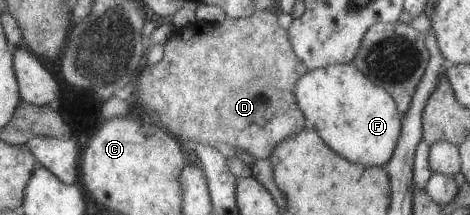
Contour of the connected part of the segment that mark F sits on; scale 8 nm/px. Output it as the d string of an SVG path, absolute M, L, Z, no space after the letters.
M352 63L308 70L296 82L294 96L305 125L316 130L322 141L341 158L362 166L380 167L392 159L402 133L403 116L392 96L361 74Z

